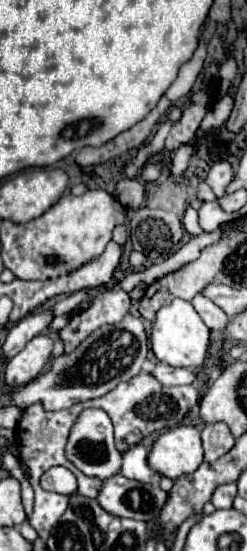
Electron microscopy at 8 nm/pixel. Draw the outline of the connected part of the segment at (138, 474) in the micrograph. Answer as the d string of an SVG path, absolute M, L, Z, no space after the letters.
M142 443L130 447L126 453L122 453L122 469L120 473L128 479L140 481L140 483L150 483L150 485L158 485L160 475L156 471L152 471L148 467L148 447L144 447Z

